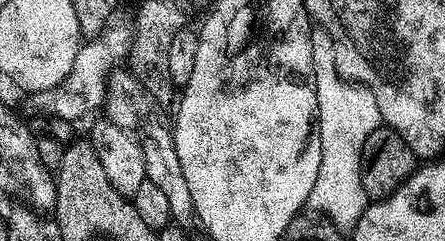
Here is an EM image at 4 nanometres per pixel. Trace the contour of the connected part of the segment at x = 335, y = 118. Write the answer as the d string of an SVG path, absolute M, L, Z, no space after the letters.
M315 27L311 31L310 41L312 42L312 66L316 74L316 102L318 103L318 129L322 157L320 158L320 174L316 174L316 186L312 186L308 204L315 213L325 216L331 223L353 224L362 217L368 203L364 186L360 182L360 154L364 150L364 142L368 139L368 134L372 134L372 130L376 130L382 124L380 106L376 106L372 98L372 90L338 75L334 65L334 43L323 28Z

